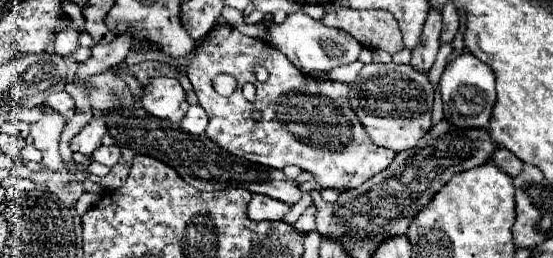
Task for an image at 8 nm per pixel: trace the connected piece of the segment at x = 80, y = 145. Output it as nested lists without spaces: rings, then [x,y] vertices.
[[[96,114],[90,124],[84,126],[84,130],[80,130],[72,140],[70,140],[70,148],[72,152],[82,152],[82,154],[92,154],[100,144],[102,144],[102,136],[108,134],[108,126],[106,126],[106,114]]]

